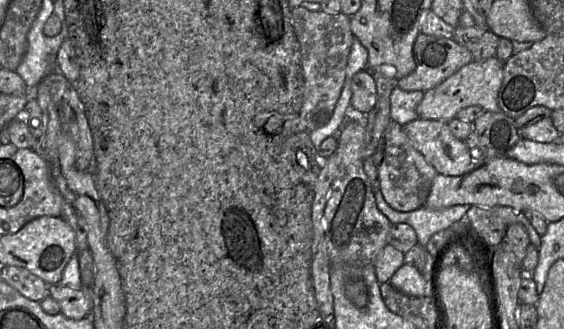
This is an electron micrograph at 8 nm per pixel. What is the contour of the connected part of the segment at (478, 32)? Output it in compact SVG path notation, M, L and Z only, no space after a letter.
M457 25L454 28L453 39L471 52L473 61L485 61L496 56L499 36L490 29L477 25L473 27Z

